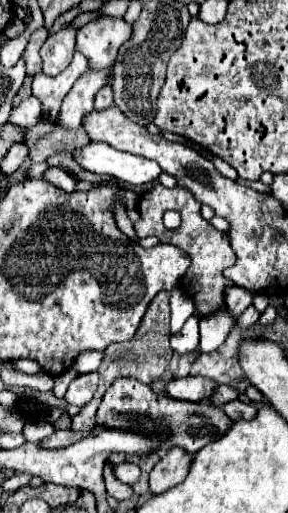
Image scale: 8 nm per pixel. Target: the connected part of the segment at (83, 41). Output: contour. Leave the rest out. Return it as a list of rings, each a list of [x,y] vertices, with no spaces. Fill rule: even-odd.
[[[101,17],[79,29],[77,51],[81,51],[87,57],[89,69],[93,71],[111,69],[117,59],[119,47],[127,41],[129,35],[131,25],[125,23],[123,19]]]

